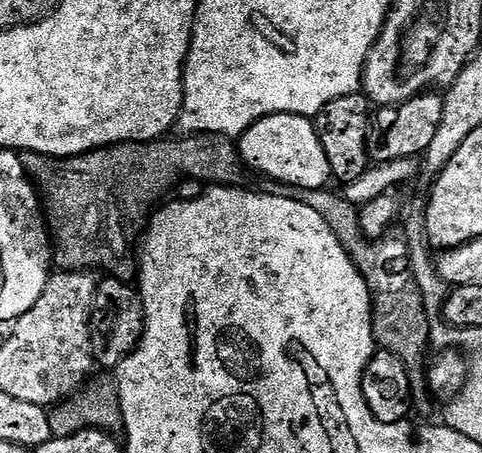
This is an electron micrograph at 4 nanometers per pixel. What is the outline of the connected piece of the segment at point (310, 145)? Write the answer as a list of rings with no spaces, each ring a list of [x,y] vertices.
[[[270,114],[257,120],[242,134],[237,145],[248,171],[260,170],[284,188],[296,186],[306,190],[324,189],[332,181],[329,160],[317,136],[314,121],[306,114]]]

